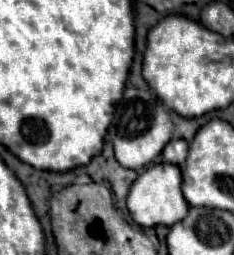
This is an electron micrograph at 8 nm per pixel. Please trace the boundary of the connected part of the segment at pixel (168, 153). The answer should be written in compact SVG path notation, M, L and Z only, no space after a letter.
M173 138L163 148L163 160L169 162L169 164L175 164L175 166L183 166L183 162L187 158L187 150L189 150L189 144L185 140Z

